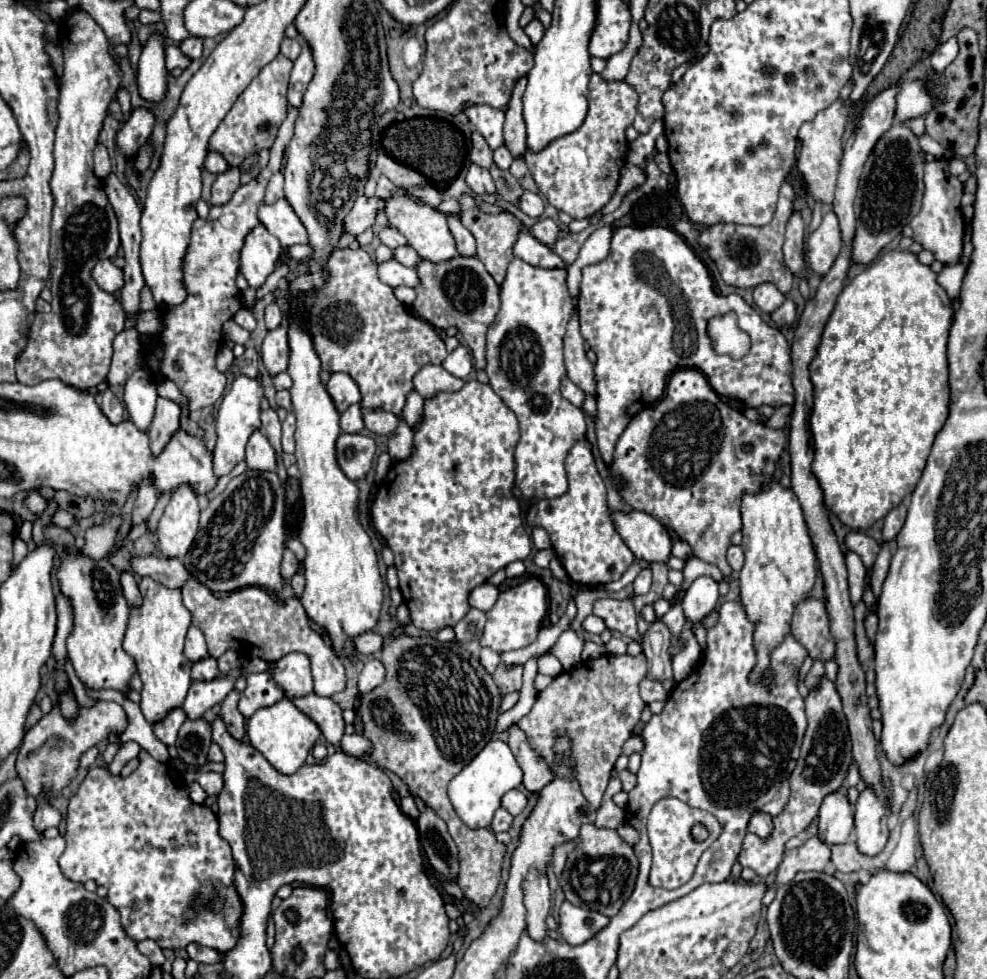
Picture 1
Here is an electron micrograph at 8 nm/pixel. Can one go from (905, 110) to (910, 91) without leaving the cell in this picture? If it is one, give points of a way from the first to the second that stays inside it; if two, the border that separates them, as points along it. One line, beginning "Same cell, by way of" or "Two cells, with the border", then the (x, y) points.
Same cell, by way of (911, 101)

